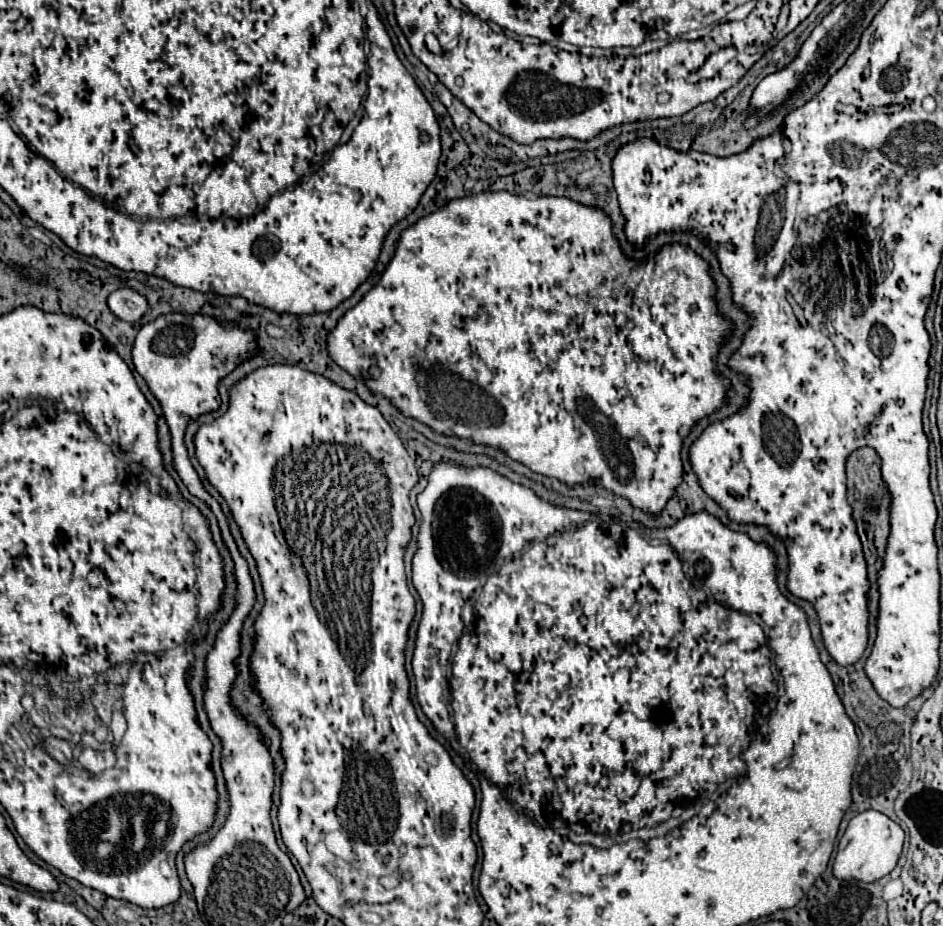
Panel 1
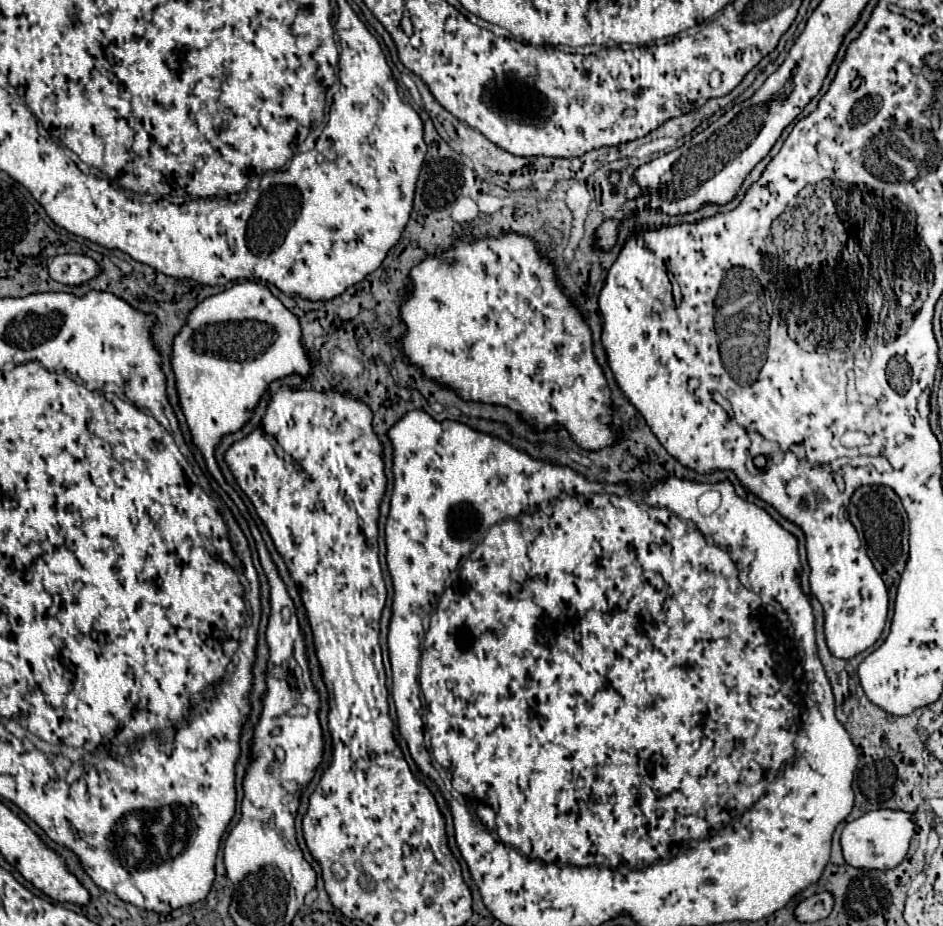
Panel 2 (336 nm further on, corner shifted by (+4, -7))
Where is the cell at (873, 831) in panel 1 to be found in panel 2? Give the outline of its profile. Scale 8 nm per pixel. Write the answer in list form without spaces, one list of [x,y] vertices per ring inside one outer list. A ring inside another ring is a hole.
[[[888,809],[870,811],[844,827],[842,853],[846,863],[858,869],[892,869],[904,859],[912,835],[914,835],[914,823],[910,821],[910,815]]]

